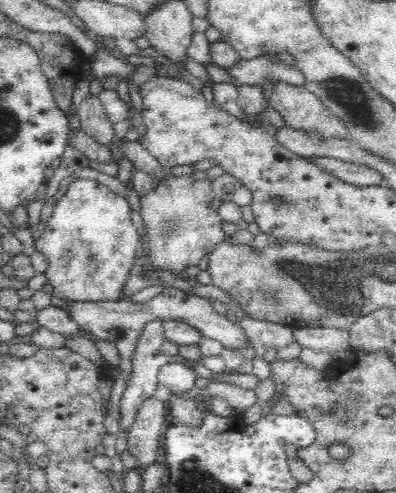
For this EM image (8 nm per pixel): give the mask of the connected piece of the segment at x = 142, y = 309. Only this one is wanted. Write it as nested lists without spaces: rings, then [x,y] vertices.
[[[166,286],[166,288],[161,291],[161,293],[159,293],[158,295],[155,295],[154,297],[152,297],[149,300],[146,300],[142,303],[134,303],[134,302],[130,302],[127,300],[127,298],[121,298],[119,300],[109,300],[109,301],[100,301],[100,302],[94,302],[94,301],[72,301],[70,303],[70,306],[66,309],[66,313],[69,314],[69,317],[84,331],[92,334],[93,336],[95,336],[96,338],[99,339],[104,339],[104,341],[111,341],[112,343],[115,343],[118,347],[118,351],[119,351],[119,355],[121,355],[120,357],[120,368],[122,369],[122,373],[125,376],[125,378],[127,379],[127,383],[128,384],[128,379],[130,378],[130,375],[132,374],[132,355],[135,351],[135,349],[137,348],[137,343],[139,340],[139,336],[140,333],[143,331],[144,325],[151,320],[162,320],[162,321],[169,321],[169,320],[175,320],[175,319],[179,319],[183,322],[185,322],[187,325],[190,325],[191,327],[193,327],[194,329],[196,329],[204,338],[209,338],[212,340],[215,340],[217,342],[219,342],[223,348],[228,348],[228,349],[233,349],[233,350],[239,350],[239,347],[246,345],[248,342],[248,338],[247,338],[247,334],[244,332],[244,329],[241,326],[237,326],[237,324],[235,324],[233,321],[229,320],[227,318],[226,315],[223,314],[219,314],[217,312],[215,312],[215,310],[213,310],[213,307],[211,306],[211,302],[208,299],[205,299],[204,297],[195,295],[195,294],[189,294],[189,292],[185,292],[185,290],[181,290],[181,288],[177,289],[171,286]]]

